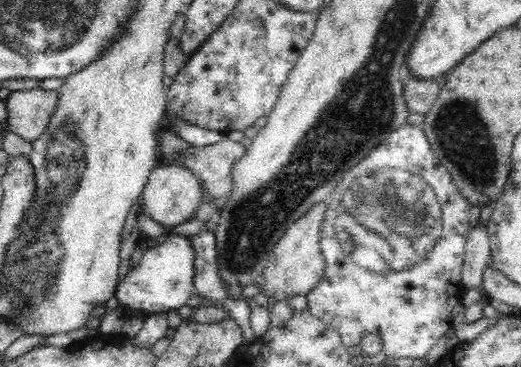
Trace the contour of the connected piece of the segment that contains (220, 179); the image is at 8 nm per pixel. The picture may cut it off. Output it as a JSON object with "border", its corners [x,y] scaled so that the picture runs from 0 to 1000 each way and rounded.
{"border":[[[432,376],[420,390],[411,390],[409,395],[395,395],[390,401],[374,401],[357,406],[347,422],[342,439],[330,439],[334,444],[344,444],[347,452],[355,452],[359,460],[367,463],[370,477],[382,485],[388,518],[393,529],[409,531],[415,542],[434,542],[443,526],[447,490],[445,466],[451,455],[453,439],[472,414],[472,401],[463,392],[463,387],[445,384],[441,376]]]}

